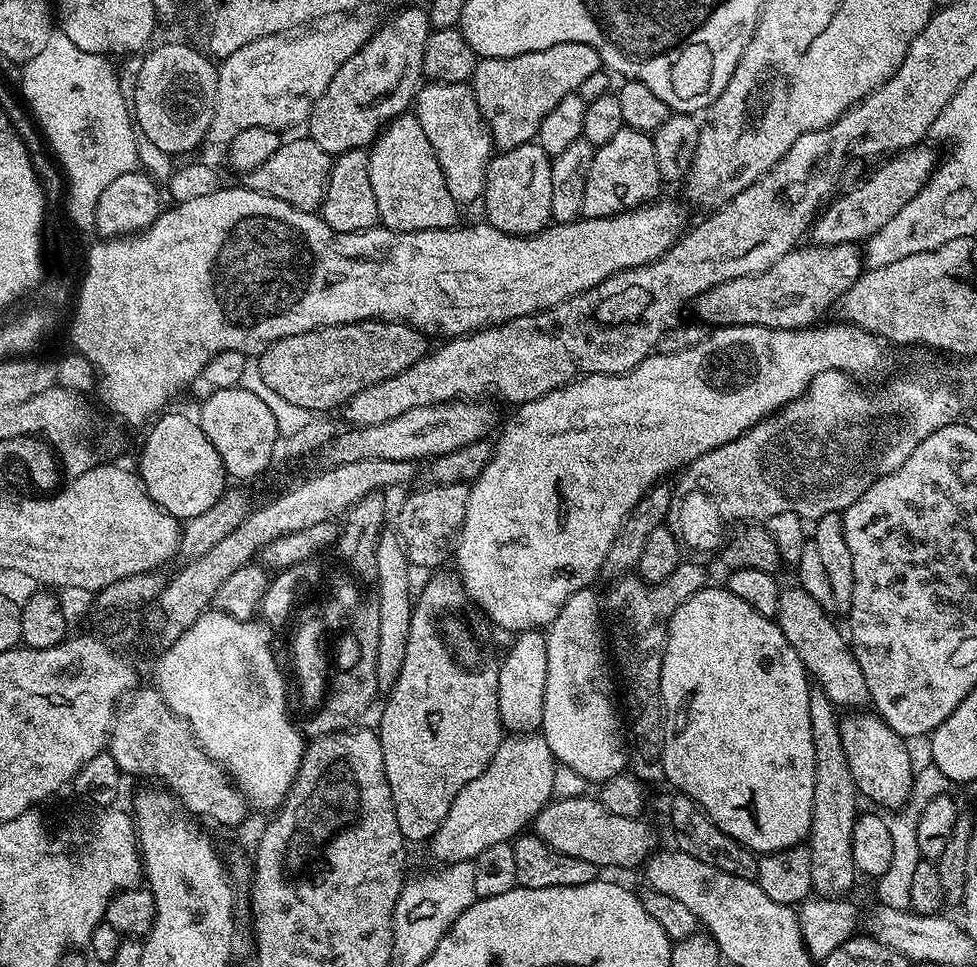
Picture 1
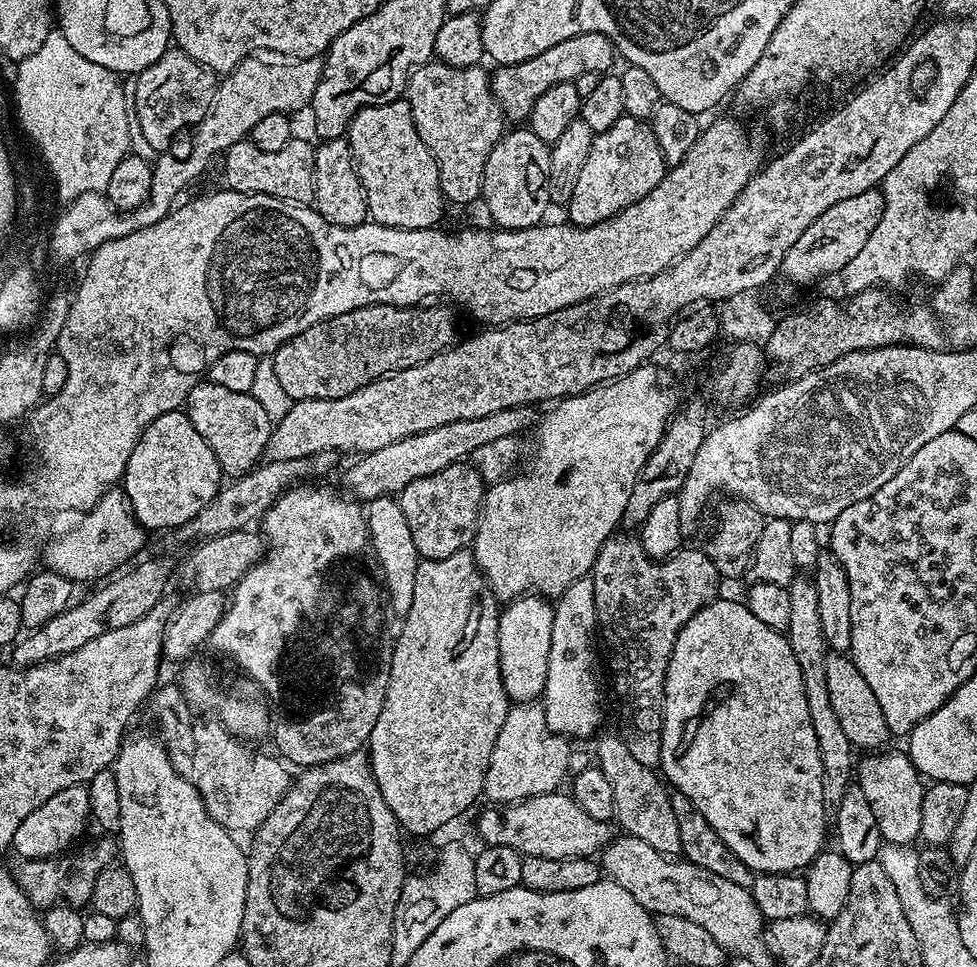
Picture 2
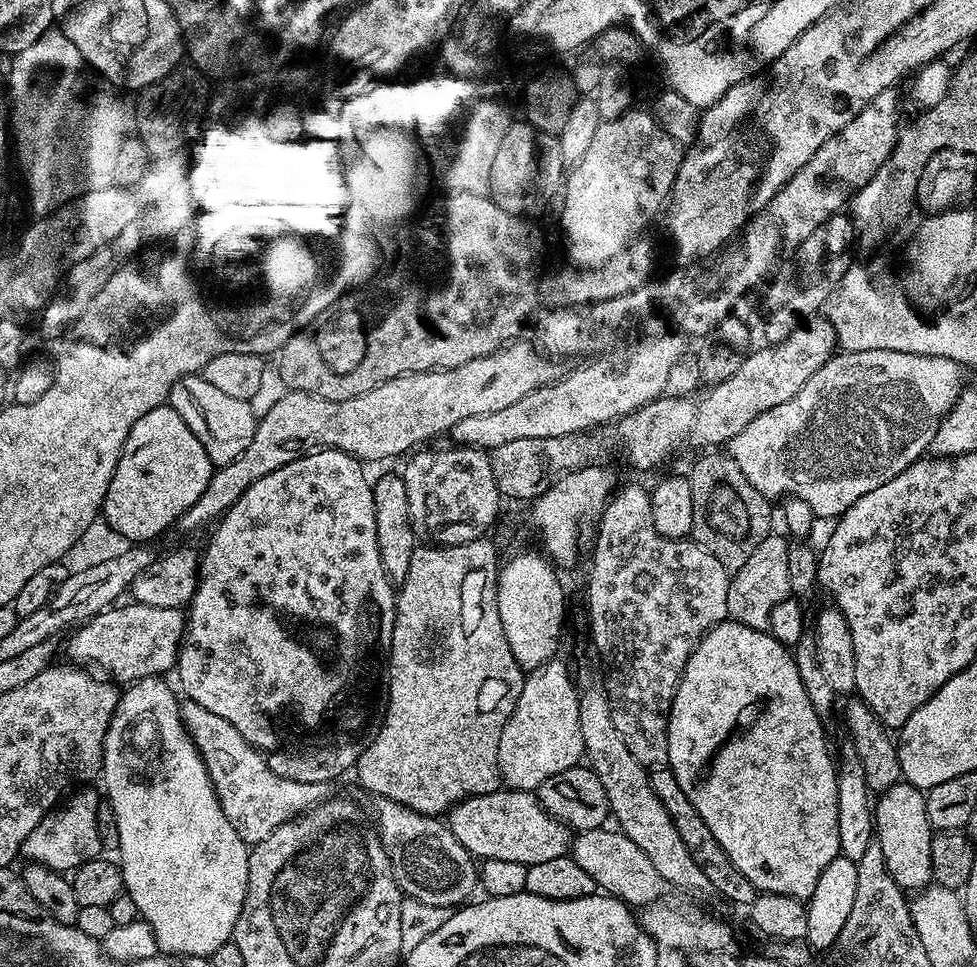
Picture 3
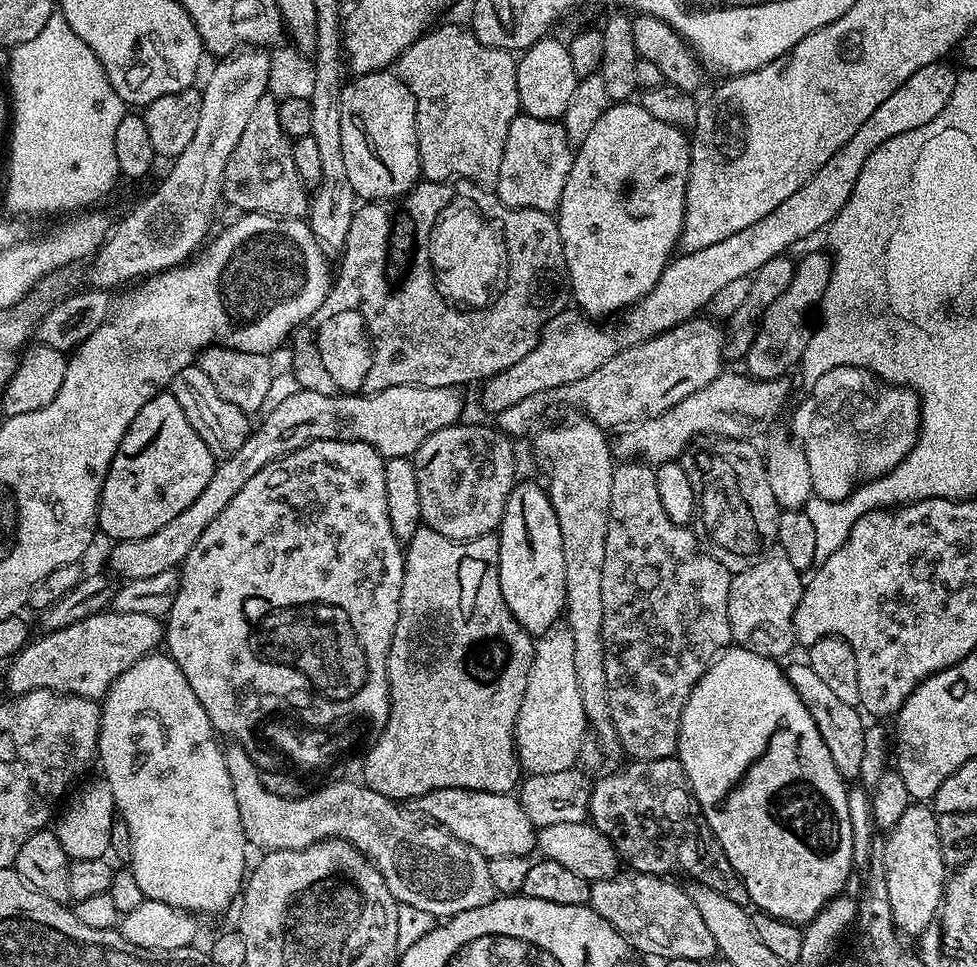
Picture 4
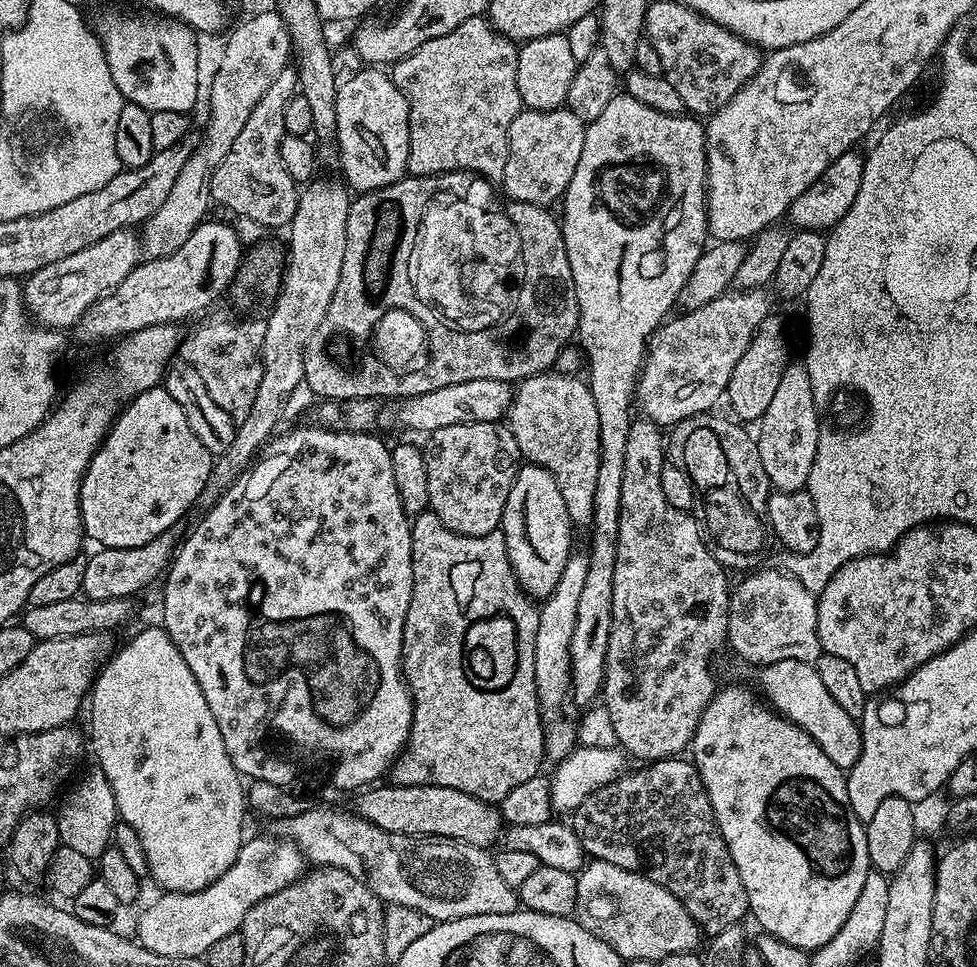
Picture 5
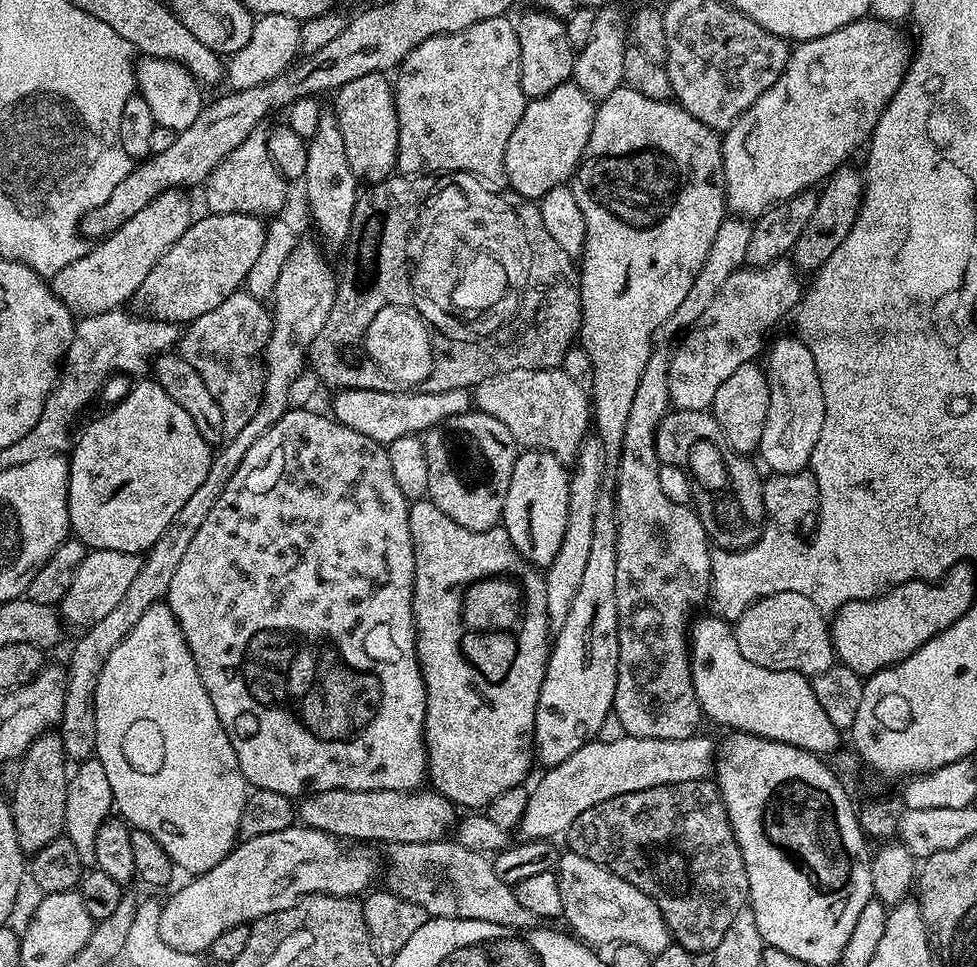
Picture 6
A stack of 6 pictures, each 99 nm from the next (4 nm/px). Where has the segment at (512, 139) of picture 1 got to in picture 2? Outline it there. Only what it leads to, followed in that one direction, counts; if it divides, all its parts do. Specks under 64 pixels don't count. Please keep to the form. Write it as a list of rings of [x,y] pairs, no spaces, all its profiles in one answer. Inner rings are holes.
[[[587,32],[574,38],[566,38],[566,42],[558,42],[558,46],[550,46],[542,54],[517,64],[501,64],[491,73],[492,93],[500,104],[505,117],[512,122],[527,121],[530,110],[534,110],[534,102],[550,90],[555,84],[571,84],[582,74],[599,72],[608,74],[618,61],[618,51],[610,38],[602,34]]]

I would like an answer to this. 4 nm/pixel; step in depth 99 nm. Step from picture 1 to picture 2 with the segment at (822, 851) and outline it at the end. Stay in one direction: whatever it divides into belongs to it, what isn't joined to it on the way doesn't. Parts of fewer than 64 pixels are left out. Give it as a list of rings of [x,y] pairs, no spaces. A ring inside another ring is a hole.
[[[798,574],[786,587],[790,594],[790,626],[786,633],[788,645],[790,650],[794,650],[794,662],[798,662],[798,670],[802,670],[802,690],[806,690],[806,706],[810,710],[810,722],[818,738],[818,750],[824,771],[824,799],[829,805],[835,806],[840,803],[842,794],[846,794],[846,790],[853,783],[854,749],[850,738],[846,738],[842,725],[838,723],[834,706],[830,702],[830,690],[826,687],[826,662],[830,649],[822,634],[816,584],[807,575]]]

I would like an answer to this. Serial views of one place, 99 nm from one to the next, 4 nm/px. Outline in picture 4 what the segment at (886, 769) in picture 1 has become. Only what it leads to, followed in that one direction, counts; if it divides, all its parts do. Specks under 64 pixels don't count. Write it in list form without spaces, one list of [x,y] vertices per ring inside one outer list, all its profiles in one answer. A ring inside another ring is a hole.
[[[909,803],[907,810],[887,833],[884,845],[883,878],[890,902],[890,912],[897,930],[908,938],[919,936],[933,927],[940,905],[944,903],[946,869],[942,858],[942,846],[938,846],[937,813],[927,803]]]

